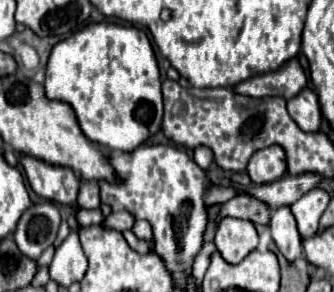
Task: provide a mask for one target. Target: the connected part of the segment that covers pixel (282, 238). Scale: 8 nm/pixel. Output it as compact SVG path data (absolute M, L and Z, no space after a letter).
M280 206L272 212L270 230L272 230L272 238L274 238L276 246L290 262L294 262L296 258L302 256L302 240L300 240L298 228L296 228L296 220L288 206Z

